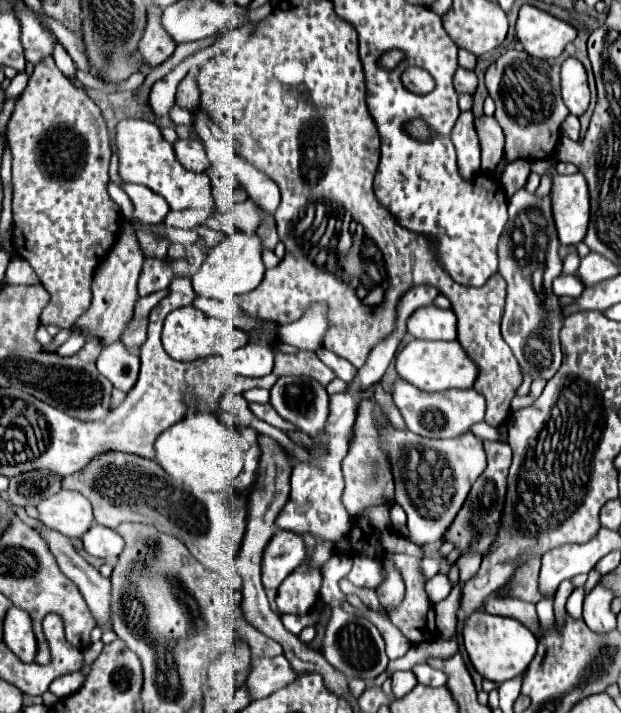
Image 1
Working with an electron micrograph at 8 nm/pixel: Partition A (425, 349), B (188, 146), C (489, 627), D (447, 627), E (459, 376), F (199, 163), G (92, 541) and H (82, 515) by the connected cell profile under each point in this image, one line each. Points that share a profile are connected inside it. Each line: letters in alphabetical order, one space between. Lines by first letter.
A E
B F
C
D
G
H

